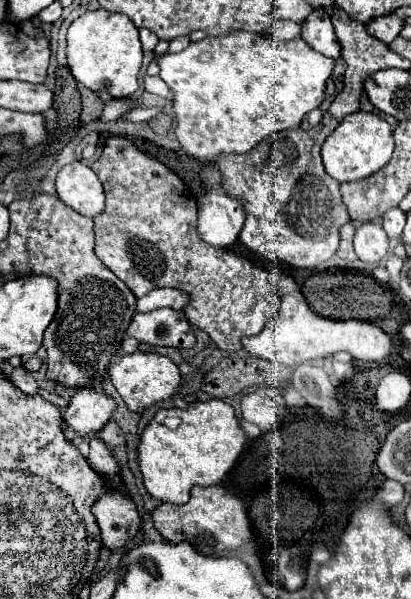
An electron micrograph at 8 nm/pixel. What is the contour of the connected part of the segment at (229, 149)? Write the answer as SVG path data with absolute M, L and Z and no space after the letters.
M235 30L223 36L207 36L203 40L191 42L183 52L165 54L159 60L161 78L173 92L173 112L177 116L175 136L181 148L203 164L199 180L203 184L203 196L197 198L197 232L201 240L217 248L229 248L235 244L243 224L245 224L245 204L237 196L231 196L223 186L223 174L219 170L219 158L225 154L245 154L253 150L267 136L299 128L301 118L319 108L325 94L325 84L333 72L333 60L315 52L301 38L279 40L275 36Z

